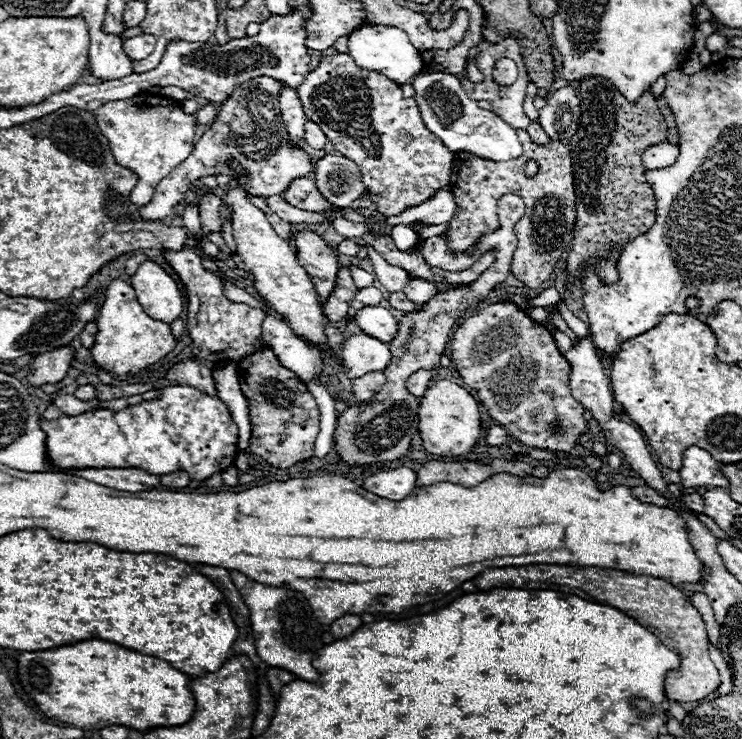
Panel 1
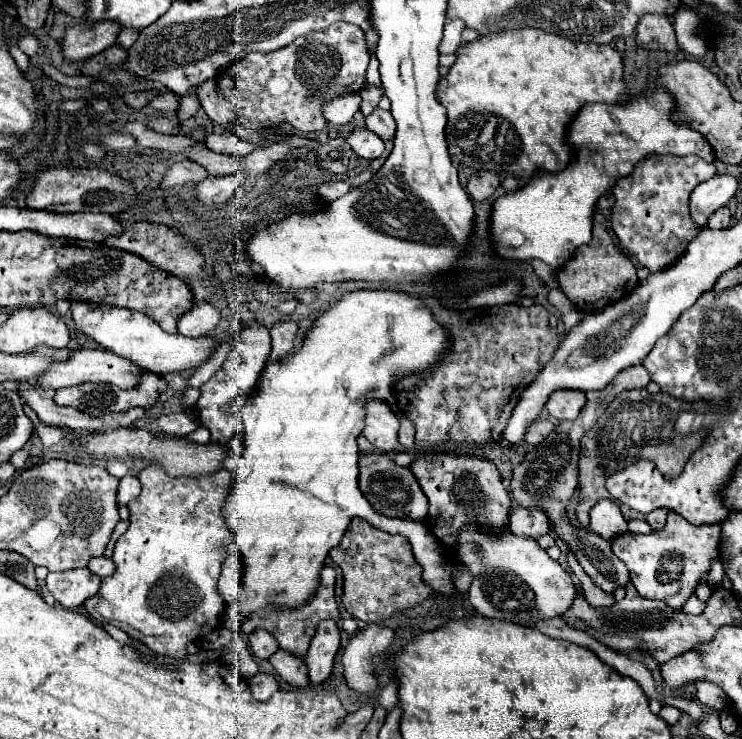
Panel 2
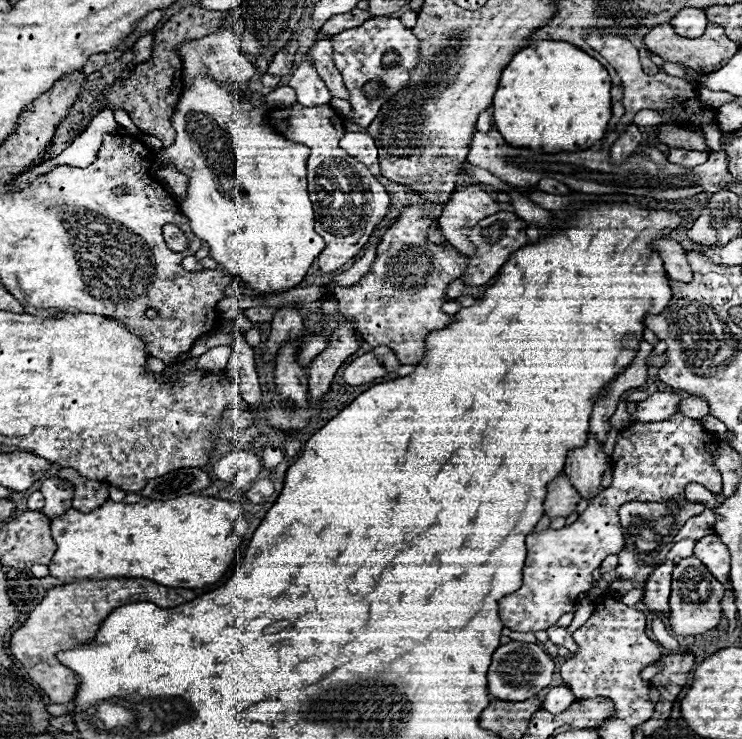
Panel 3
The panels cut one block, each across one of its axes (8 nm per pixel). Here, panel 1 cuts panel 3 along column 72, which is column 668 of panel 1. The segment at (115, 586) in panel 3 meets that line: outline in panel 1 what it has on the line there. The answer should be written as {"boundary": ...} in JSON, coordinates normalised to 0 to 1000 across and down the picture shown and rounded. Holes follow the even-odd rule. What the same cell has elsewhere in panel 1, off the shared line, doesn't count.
{"boundary":[[[714,763],[714,766],[663,769],[650,774],[639,788],[647,798],[682,793],[682,796],[704,796],[704,798],[771,801],[787,812],[827,820],[841,831],[846,831],[849,836],[857,836],[857,842],[865,842],[865,847],[871,847],[879,858],[887,858],[887,863],[892,863],[892,869],[898,869],[898,874],[903,874],[903,880],[908,880],[919,890],[919,901],[914,907],[906,907],[895,920],[895,934],[900,947],[911,947],[911,950],[946,947],[973,926],[968,904],[957,893],[954,858],[946,834],[925,812],[922,801],[916,801],[911,793],[906,793],[892,782],[849,777],[841,771],[822,771],[806,766],[768,769],[752,763]]]}

